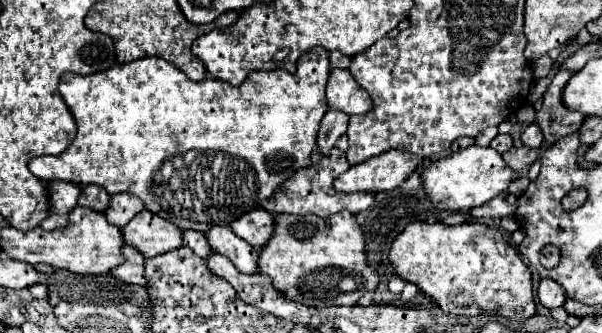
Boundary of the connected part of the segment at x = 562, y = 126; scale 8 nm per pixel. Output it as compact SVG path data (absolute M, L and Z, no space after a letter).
M562 70L552 78L552 84L544 94L544 104L536 112L536 122L540 124L544 132L544 140L548 144L554 144L564 136L578 132L578 128L584 122L584 114L568 110L566 104L562 102L562 90L570 80L570 76L572 76L570 72Z

